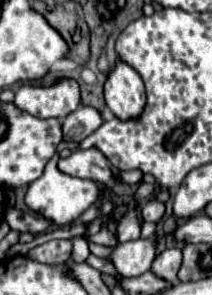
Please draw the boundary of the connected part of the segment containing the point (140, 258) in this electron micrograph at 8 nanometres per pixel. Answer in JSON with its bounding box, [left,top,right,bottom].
[112,233,156,277]

